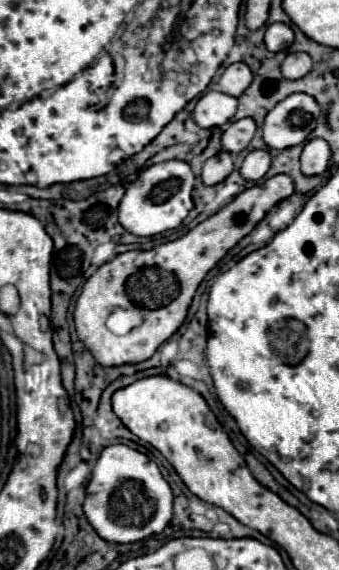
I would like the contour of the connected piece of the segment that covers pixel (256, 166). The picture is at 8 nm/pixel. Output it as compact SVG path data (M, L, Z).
M253 150L253 152L249 152L249 154L245 156L239 174L241 174L245 180L255 182L255 180L261 180L261 178L267 174L269 166L271 166L271 156L269 156L269 152L267 152L267 150Z

